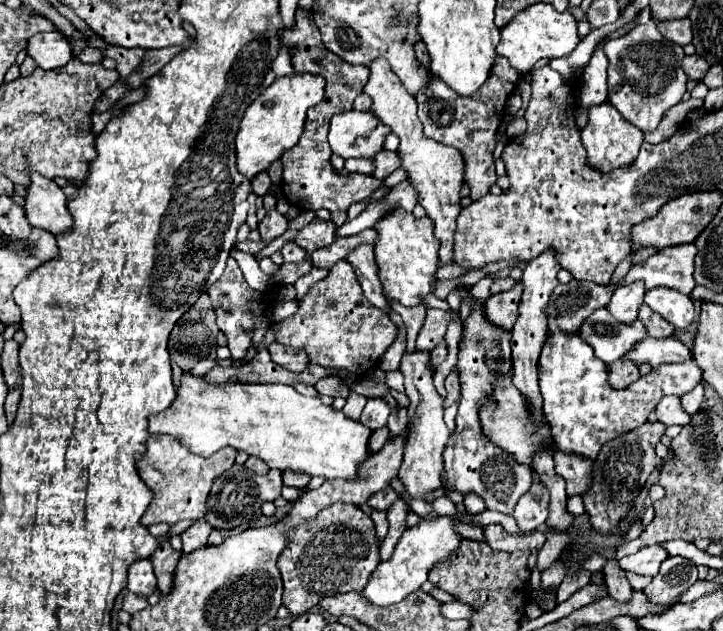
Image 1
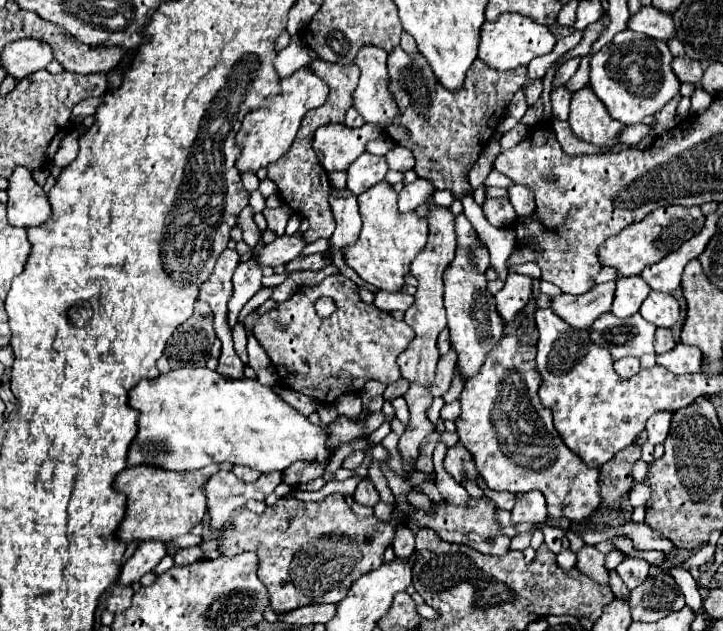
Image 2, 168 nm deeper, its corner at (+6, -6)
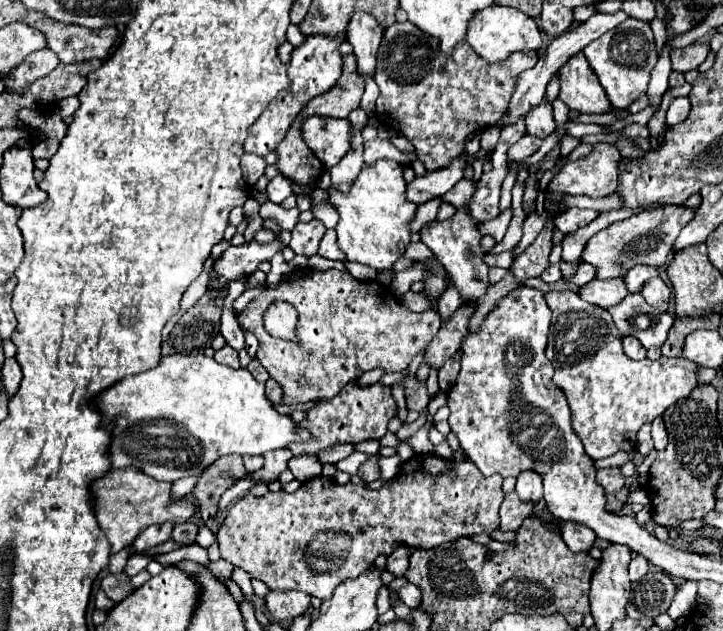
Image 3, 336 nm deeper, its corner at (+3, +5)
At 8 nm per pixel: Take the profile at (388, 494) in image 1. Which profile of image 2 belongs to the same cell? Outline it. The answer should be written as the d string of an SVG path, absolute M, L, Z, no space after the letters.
M363 479L363 481L357 485L357 489L355 489L355 493L353 493L353 499L355 499L357 503L361 503L361 505L367 505L367 507L375 507L375 505L379 503L379 493L377 493L377 489L373 487L371 479Z

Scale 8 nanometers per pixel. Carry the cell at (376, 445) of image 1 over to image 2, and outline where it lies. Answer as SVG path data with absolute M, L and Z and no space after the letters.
M353 451L353 453L343 461L343 467L355 471L363 461L365 461L365 451Z

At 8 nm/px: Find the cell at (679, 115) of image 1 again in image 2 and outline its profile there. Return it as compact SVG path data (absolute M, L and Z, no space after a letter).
M639 123L639 125L629 125L629 127L625 127L625 129L621 131L621 137L619 137L619 139L621 139L625 145L639 145L641 139L645 139L645 137L649 137L649 135L655 135L653 127Z

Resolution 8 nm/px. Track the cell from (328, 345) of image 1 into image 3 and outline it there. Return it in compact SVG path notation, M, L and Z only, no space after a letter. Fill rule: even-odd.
M302 268L292 272L292 276L282 280L276 288L264 288L262 294L254 298L238 314L238 324L242 330L252 332L260 340L256 358L268 370L270 378L274 378L282 386L284 404L304 404L320 398L334 398L350 380L360 378L366 370L372 370L372 368L384 368L386 372L406 370L412 358L420 350L424 350L440 330L440 316L436 310L426 310L420 314L408 310L380 282L362 282L350 276L348 272L338 272L338 270L318 272L312 268ZM276 300L286 300L292 306L296 306L296 310L300 312L300 320L298 320L300 344L278 340L264 330L262 314Z

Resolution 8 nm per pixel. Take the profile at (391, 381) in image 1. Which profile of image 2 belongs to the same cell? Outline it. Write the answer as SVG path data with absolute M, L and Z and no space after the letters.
M398 397L392 400L392 405L395 408L395 415L397 418L407 426L409 421L409 410L404 397Z

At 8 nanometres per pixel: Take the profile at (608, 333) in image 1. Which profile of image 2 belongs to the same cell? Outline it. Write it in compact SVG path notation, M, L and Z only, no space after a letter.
M605 313L593 323L593 327L589 329L589 337L599 347L605 347L613 355L613 361L617 361L617 359L623 359L623 357L641 357L645 353L655 353L653 351L653 333L655 333L655 329L657 327L651 325L649 321L645 321L639 313L635 313L629 319L619 319L613 313Z

